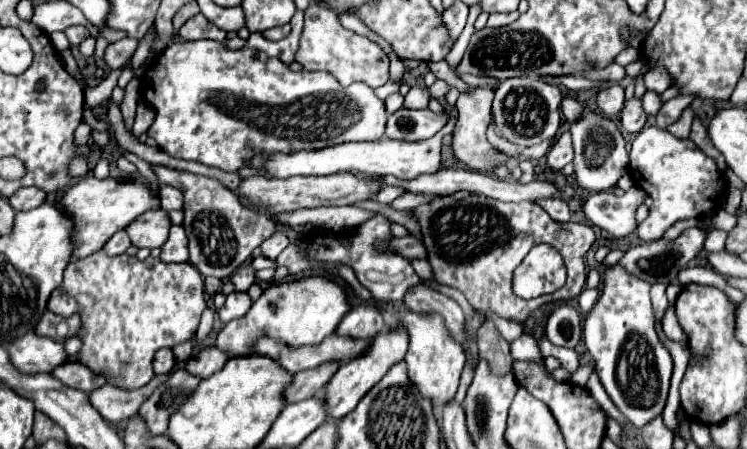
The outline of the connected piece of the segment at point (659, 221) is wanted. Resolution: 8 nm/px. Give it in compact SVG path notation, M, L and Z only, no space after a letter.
M646 126L642 132L636 134L630 150L630 174L634 182L654 200L652 210L644 222L638 224L636 236L642 242L652 242L656 238L662 238L664 230L672 226L676 220L686 220L686 218L698 218L708 214L710 210L722 206L724 202L724 192L726 192L726 180L718 172L718 166L712 158L708 158L692 140L678 140L670 132L660 130L656 126Z

